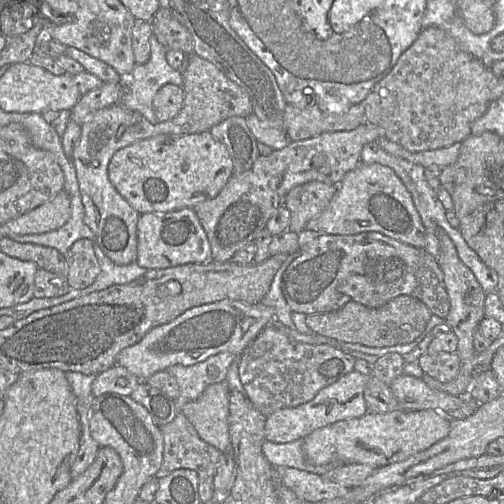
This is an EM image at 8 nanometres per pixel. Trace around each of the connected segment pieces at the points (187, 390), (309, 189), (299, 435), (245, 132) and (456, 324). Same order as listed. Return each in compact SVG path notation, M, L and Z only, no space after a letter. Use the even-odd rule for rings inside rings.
M221 352L193 365L177 364L165 369L178 382L179 396L174 400L177 413L186 403L199 398L209 385L226 381L228 369L236 356Z
M311 181L291 189L285 197L285 206L290 211L289 230L300 233L308 221L322 213L329 205L337 185Z
M352 371L335 383L322 388L310 401L296 407L283 408L266 417L265 439L275 443L288 443L303 439L316 429L337 421L357 418L368 412L364 389L369 376Z
M229 117L210 129L213 138L226 146L233 161L233 174L240 174L250 170L259 157L257 140L249 129L246 117Z
M443 231L436 233L440 243L440 255L437 258L438 265L443 272L444 285L450 300L450 310L445 318L445 329L452 330L458 338L457 353L462 361L471 358L474 350L474 331L485 317L484 300L486 292L482 289L472 271L459 259L455 245L449 236Z

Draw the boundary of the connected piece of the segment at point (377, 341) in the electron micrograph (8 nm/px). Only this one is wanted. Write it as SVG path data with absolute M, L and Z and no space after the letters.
M399 295L378 308L350 301L332 312L308 314L305 323L313 333L340 342L358 343L368 347L389 347L415 340L424 331L431 316L428 307L419 299Z

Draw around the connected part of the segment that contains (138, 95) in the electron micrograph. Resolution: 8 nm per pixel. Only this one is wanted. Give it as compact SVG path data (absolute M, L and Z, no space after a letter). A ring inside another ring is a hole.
M152 34L151 56L144 64L135 65L132 73L123 78L124 94L119 103L142 114L150 123L160 122L153 108L153 99L158 90L167 83L183 87L183 73L173 69L166 59L166 49Z

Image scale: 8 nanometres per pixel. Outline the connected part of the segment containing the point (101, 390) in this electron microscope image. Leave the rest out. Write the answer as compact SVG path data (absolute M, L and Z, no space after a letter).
M115 364L95 376L91 393L94 397L109 392L130 395L139 381L137 376L130 373L126 368Z

